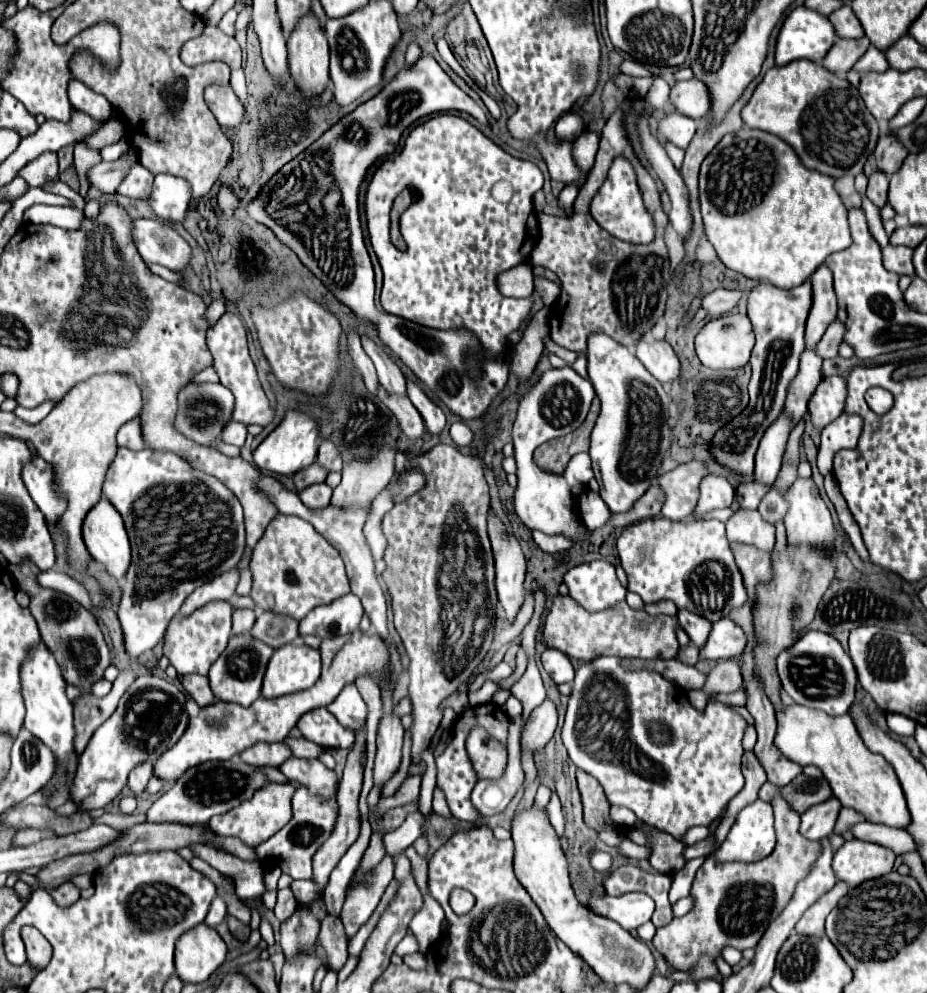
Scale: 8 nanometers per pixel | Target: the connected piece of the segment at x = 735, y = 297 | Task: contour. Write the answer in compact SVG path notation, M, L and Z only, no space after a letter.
M716 289L712 293L708 293L702 301L702 307L706 309L708 315L712 317L720 317L720 315L726 315L730 313L738 301L740 301L742 293L740 291L730 291L730 289Z

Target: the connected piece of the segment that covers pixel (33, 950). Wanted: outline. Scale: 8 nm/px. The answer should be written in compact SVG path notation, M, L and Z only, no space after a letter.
M24 927L22 929L22 939L24 939L24 945L26 945L28 963L32 963L32 967L36 967L38 971L44 969L48 965L50 957L52 957L52 945L34 927Z

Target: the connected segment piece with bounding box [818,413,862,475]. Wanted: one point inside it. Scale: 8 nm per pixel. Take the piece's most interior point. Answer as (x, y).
(843, 433)

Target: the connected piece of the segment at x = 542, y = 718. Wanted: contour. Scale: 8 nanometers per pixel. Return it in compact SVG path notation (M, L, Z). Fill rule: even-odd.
M546 699L542 705L538 705L530 713L530 717L526 721L526 727L524 727L522 739L520 739L522 751L530 751L532 757L536 753L540 753L546 747L546 743L552 739L556 723L558 723L556 705L550 699Z

